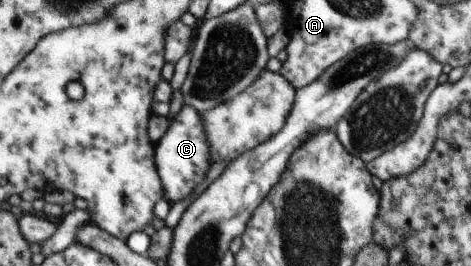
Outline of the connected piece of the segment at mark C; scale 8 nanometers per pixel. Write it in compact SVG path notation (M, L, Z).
M186 106L174 118L169 132L157 144L157 163L159 174L165 184L165 195L170 206L192 191L206 179L206 173L214 161L211 159L211 147L207 138L203 117L195 107Z

